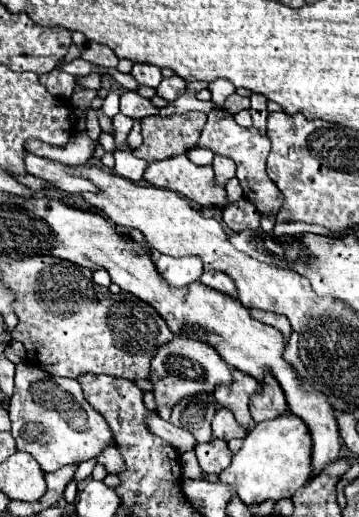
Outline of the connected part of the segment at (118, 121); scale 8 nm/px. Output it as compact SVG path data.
M119 113L119 115L115 115L111 121L113 121L113 127L115 127L115 135L113 135L113 137L115 137L117 149L129 149L129 147L125 145L125 139L127 139L131 127L133 127L133 119L131 119L131 117L125 117L123 113Z

